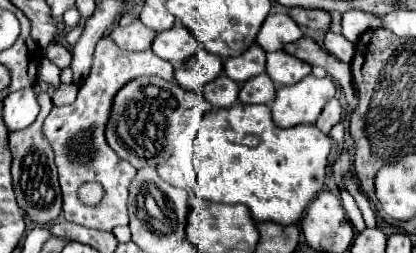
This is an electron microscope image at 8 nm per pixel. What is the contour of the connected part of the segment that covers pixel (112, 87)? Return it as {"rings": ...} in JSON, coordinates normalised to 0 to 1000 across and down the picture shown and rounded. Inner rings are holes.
{"rings":[[[245,142],[226,190],[216,292],[188,348],[178,411],[130,419],[106,474],[106,545],[130,593],[130,640],[139,664],[139,711],[154,775],[154,862],[178,885],[197,885],[231,909],[274,909],[279,893],[308,885],[303,791],[313,711],[327,696],[327,664],[298,640],[255,569],[255,498],[264,474],[264,435],[284,356],[337,300],[380,300],[394,316],[418,316],[418,269],[409,245],[380,229],[365,198],[351,206],[293,206],[264,142]],[[202,719],[240,719],[255,751],[245,814],[197,814],[183,783],[183,751]]]}

